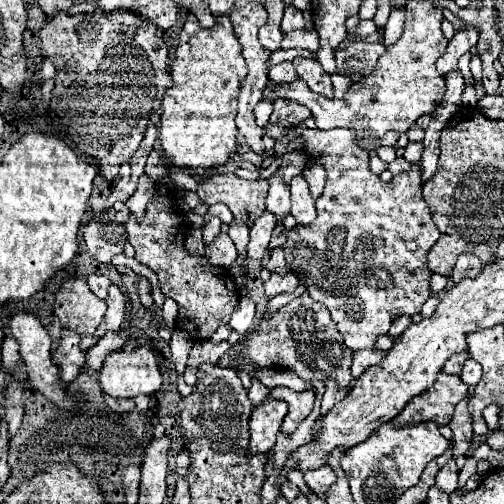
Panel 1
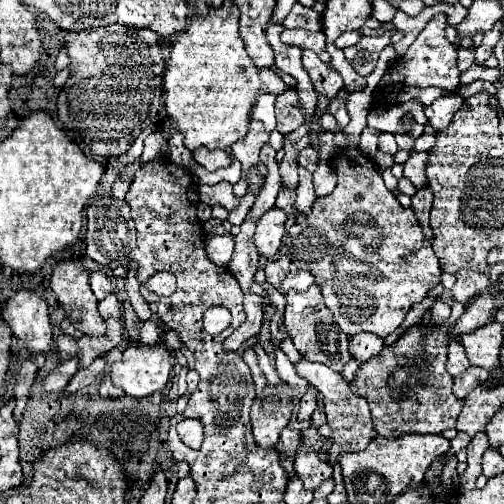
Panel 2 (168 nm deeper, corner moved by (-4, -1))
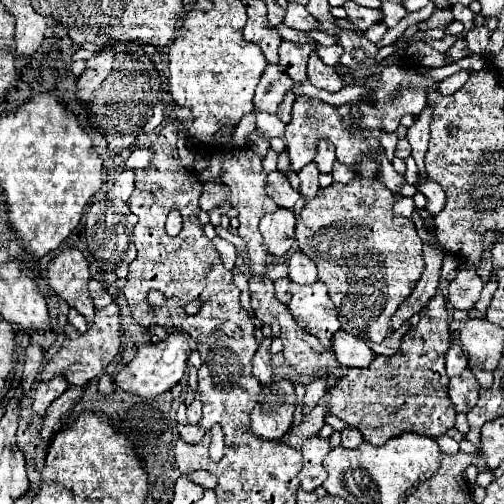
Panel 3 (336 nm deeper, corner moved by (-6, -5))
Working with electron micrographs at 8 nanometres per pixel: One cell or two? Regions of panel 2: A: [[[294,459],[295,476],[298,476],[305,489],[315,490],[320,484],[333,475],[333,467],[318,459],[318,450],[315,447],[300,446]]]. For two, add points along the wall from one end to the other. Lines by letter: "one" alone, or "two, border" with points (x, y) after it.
A: one

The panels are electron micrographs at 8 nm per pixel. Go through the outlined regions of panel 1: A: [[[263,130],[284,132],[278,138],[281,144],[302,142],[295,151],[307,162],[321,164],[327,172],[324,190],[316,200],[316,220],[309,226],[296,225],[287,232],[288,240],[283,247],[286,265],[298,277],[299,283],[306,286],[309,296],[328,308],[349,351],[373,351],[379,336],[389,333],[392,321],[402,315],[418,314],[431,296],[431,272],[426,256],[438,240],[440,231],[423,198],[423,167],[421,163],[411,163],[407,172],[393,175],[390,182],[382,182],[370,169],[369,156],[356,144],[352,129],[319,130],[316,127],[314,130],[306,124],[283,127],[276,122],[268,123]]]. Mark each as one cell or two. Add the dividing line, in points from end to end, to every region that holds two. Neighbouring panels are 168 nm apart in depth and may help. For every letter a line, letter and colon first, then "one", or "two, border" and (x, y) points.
A: one

